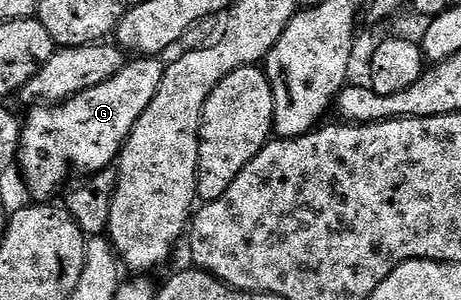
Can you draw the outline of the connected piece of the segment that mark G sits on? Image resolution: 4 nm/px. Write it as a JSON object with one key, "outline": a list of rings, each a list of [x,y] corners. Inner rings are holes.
{"outline":[[[156,57],[133,59],[136,59],[133,63],[132,60],[125,62],[124,68],[117,75],[102,81],[102,85],[94,85],[94,89],[86,89],[64,103],[36,105],[29,110],[32,112],[29,113],[28,120],[23,120],[20,128],[18,166],[33,200],[51,200],[48,198],[60,186],[65,186],[64,178],[71,173],[72,167],[76,171],[84,171],[83,173],[95,173],[104,171],[119,160],[120,150],[124,147],[128,134],[134,129],[138,117],[142,117],[142,113],[146,113],[146,105],[154,101],[156,87],[162,81],[165,69],[165,64]]]}

